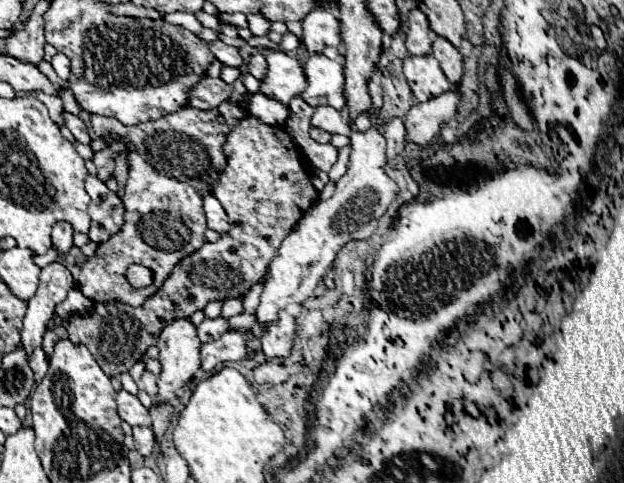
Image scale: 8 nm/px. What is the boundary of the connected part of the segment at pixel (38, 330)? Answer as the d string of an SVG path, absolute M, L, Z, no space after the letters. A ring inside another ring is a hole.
M50 263L40 273L40 285L36 295L28 301L28 311L24 315L22 329L22 347L28 359L32 351L42 343L48 321L54 315L54 307L64 301L66 293L72 289L74 277L62 263Z

